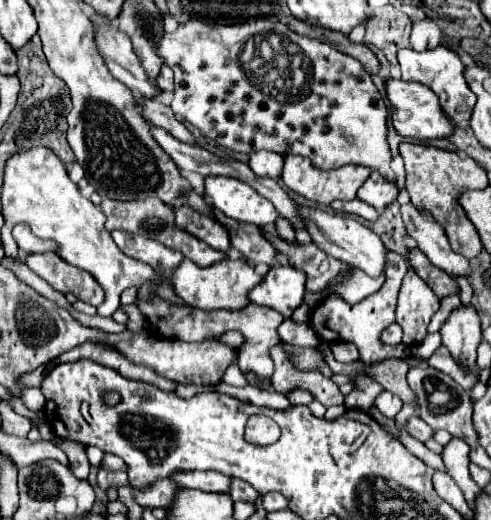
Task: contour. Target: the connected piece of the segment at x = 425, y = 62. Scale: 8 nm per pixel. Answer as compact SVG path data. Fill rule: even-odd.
M437 46L433 50L425 50L425 52L415 52L411 48L403 48L397 54L399 58L399 66L401 66L401 78L407 82L421 82L425 86L429 86L441 100L443 110L447 112L447 116L459 124L465 126L471 118L471 110L475 106L475 94L471 92L471 88L467 88L467 80L465 80L465 64L461 62L459 54L447 46Z

